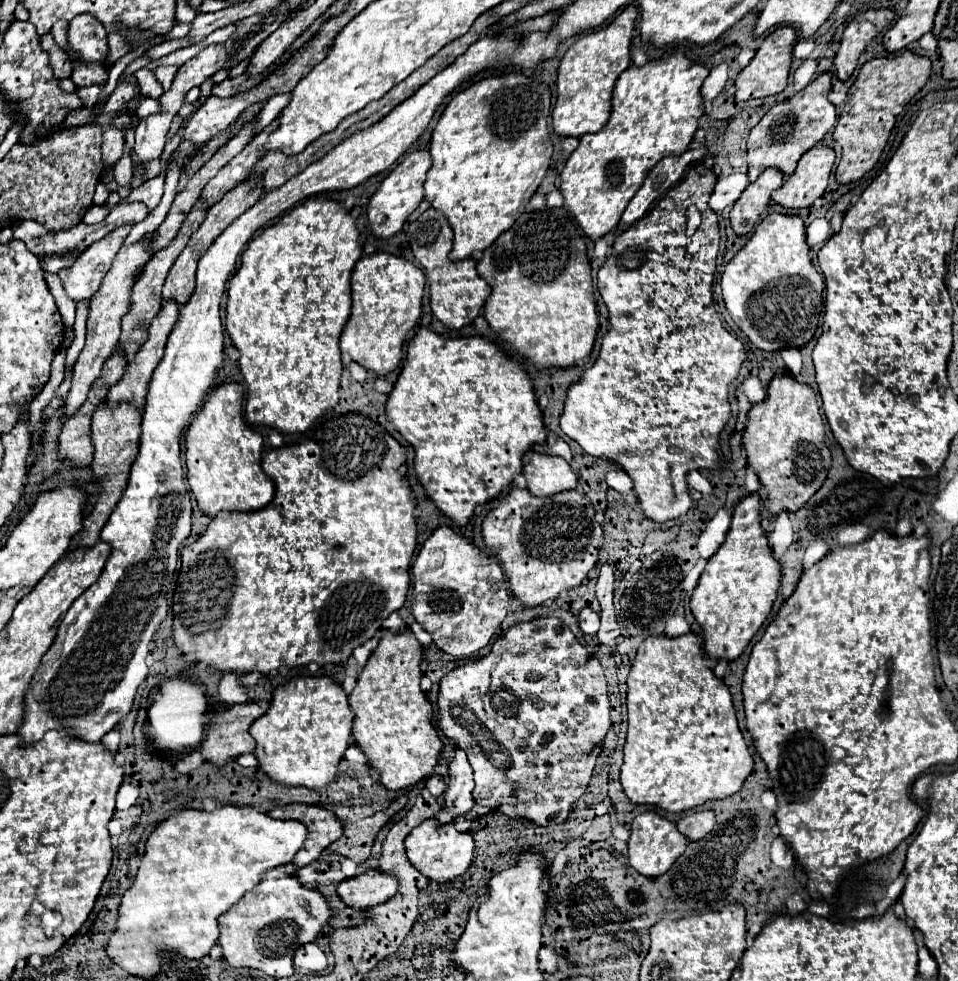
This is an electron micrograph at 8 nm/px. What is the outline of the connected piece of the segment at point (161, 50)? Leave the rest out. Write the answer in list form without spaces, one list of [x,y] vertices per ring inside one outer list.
[[[189,36],[173,39],[171,41],[154,46],[153,48],[149,49],[143,56],[141,56],[141,58],[148,57],[150,59],[158,59],[179,48],[187,47],[189,45],[191,45],[191,39]]]

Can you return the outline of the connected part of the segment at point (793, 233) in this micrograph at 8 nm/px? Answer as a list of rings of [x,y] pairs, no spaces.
[[[769,214],[725,266],[721,276],[725,308],[759,350],[801,348],[813,338],[823,306],[823,276],[815,270],[809,252],[799,216]]]

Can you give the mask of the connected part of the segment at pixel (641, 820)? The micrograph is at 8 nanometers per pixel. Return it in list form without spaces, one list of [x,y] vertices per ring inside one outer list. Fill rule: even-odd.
[[[645,812],[635,818],[631,826],[631,838],[629,838],[629,864],[647,878],[657,878],[665,874],[675,860],[683,854],[687,848],[687,838],[677,830],[675,824],[661,818],[655,812]]]

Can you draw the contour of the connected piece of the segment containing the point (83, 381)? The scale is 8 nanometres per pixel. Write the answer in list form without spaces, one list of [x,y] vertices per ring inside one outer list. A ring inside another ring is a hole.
[[[149,232],[145,234],[141,240],[137,240],[135,244],[131,246],[123,246],[115,260],[113,260],[113,266],[111,270],[107,272],[99,292],[91,298],[91,310],[89,310],[89,320],[87,320],[87,342],[85,342],[85,348],[83,352],[79,354],[79,360],[75,364],[75,370],[73,370],[73,386],[69,390],[69,396],[65,398],[65,418],[71,418],[79,406],[85,402],[87,398],[87,392],[91,388],[91,384],[99,378],[101,374],[101,368],[105,364],[105,360],[111,356],[113,348],[117,346],[119,342],[119,334],[121,334],[121,318],[127,314],[127,310],[131,308],[131,286],[137,282],[139,278],[139,272],[143,270],[143,266],[151,260],[153,256],[153,246],[151,246],[151,240],[155,238],[157,232]]]

